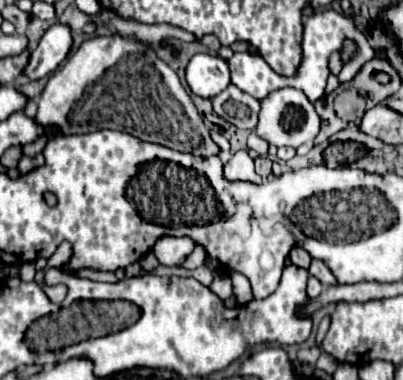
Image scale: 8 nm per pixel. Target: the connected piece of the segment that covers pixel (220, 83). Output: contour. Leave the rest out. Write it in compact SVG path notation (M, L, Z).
M196 54L188 62L186 80L194 94L202 98L214 98L230 84L230 70L226 60L210 54Z

